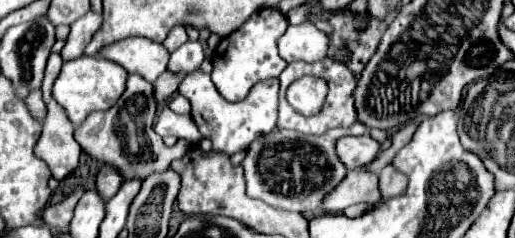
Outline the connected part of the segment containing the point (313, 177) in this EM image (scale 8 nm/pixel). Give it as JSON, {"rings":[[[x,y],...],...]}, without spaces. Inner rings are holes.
{"rings":[[[359,121],[349,129],[333,129],[319,137],[275,129],[255,139],[247,149],[247,157],[243,161],[245,179],[255,179],[255,191],[271,191],[271,205],[295,213],[313,213],[317,211],[323,195],[337,187],[347,173],[345,165],[335,155],[335,141],[343,135],[363,135],[365,131],[367,127]]]}

